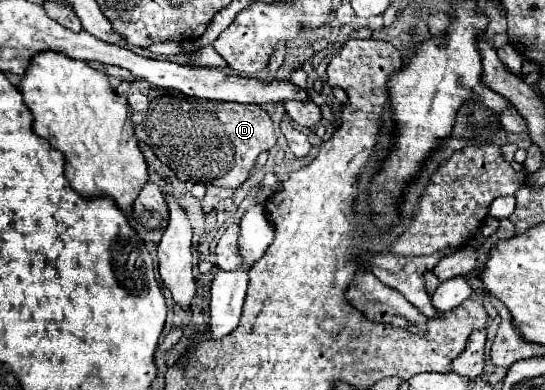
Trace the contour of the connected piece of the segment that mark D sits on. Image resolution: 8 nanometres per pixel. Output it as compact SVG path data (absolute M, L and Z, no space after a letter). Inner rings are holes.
M123 81L116 88L133 107L135 135L147 143L157 159L185 183L211 183L223 189L241 187L255 167L261 151L275 147L275 131L271 117L255 103L227 103L211 99L195 99L175 91L159 91L145 81Z

